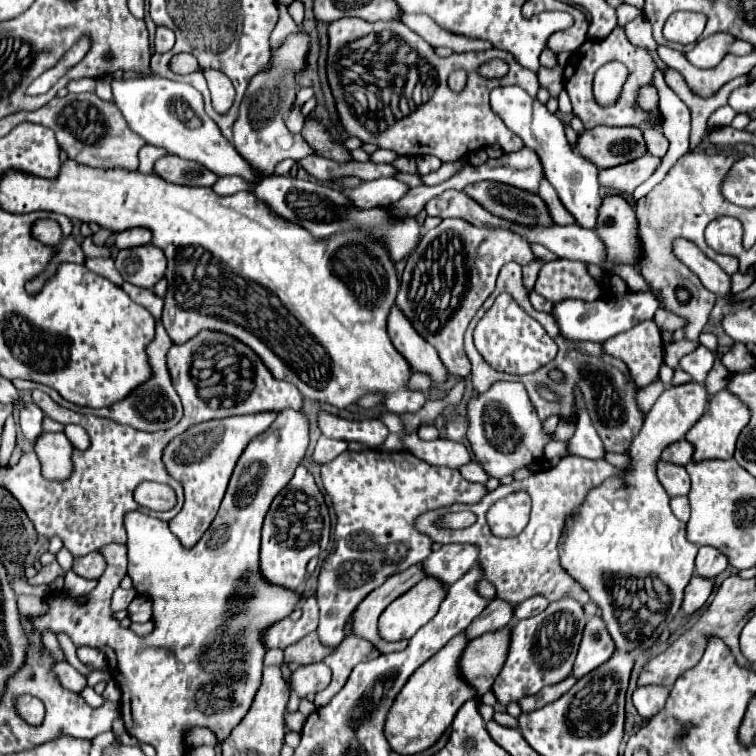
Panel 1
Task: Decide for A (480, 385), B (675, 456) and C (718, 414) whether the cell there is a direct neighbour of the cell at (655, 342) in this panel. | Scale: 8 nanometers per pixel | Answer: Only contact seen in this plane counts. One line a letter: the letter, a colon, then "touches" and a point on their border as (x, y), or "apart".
A: touches (606, 351)
B: apart
C: apart

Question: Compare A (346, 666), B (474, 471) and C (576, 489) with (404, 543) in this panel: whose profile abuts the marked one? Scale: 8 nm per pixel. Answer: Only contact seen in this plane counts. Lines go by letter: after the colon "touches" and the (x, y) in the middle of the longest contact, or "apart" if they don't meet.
A: touches (341, 641)
B: touches (468, 480)
C: touches (440, 508)

